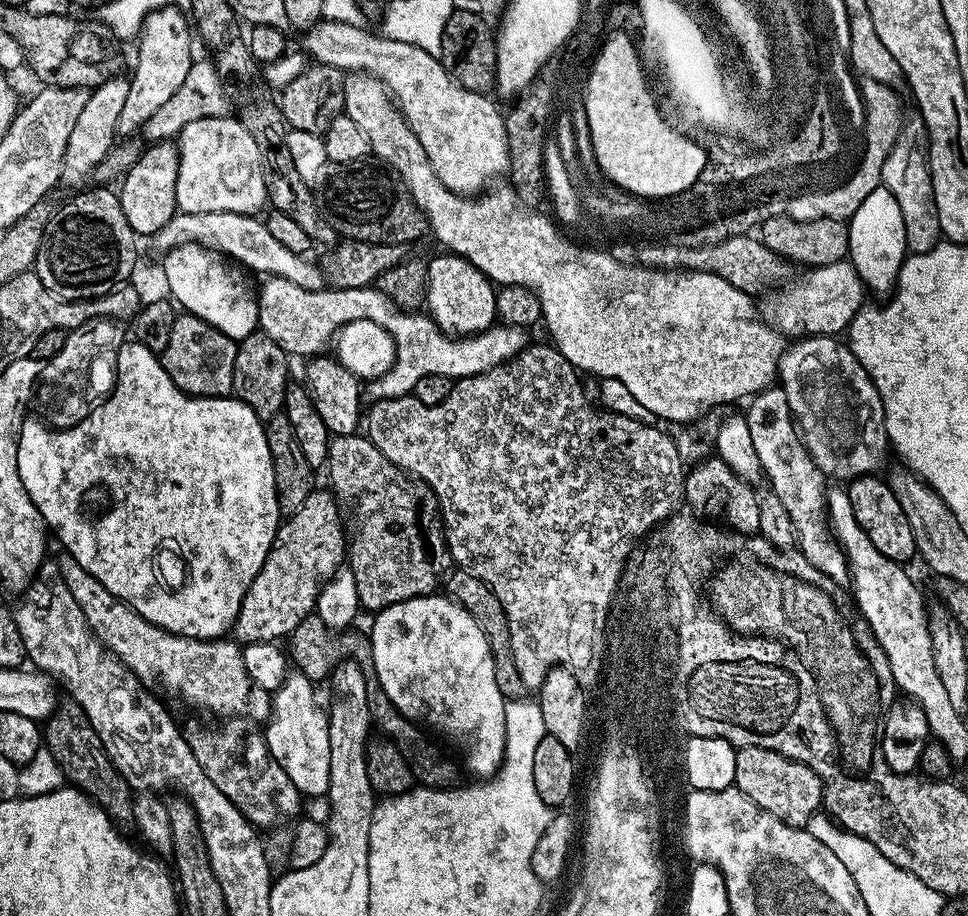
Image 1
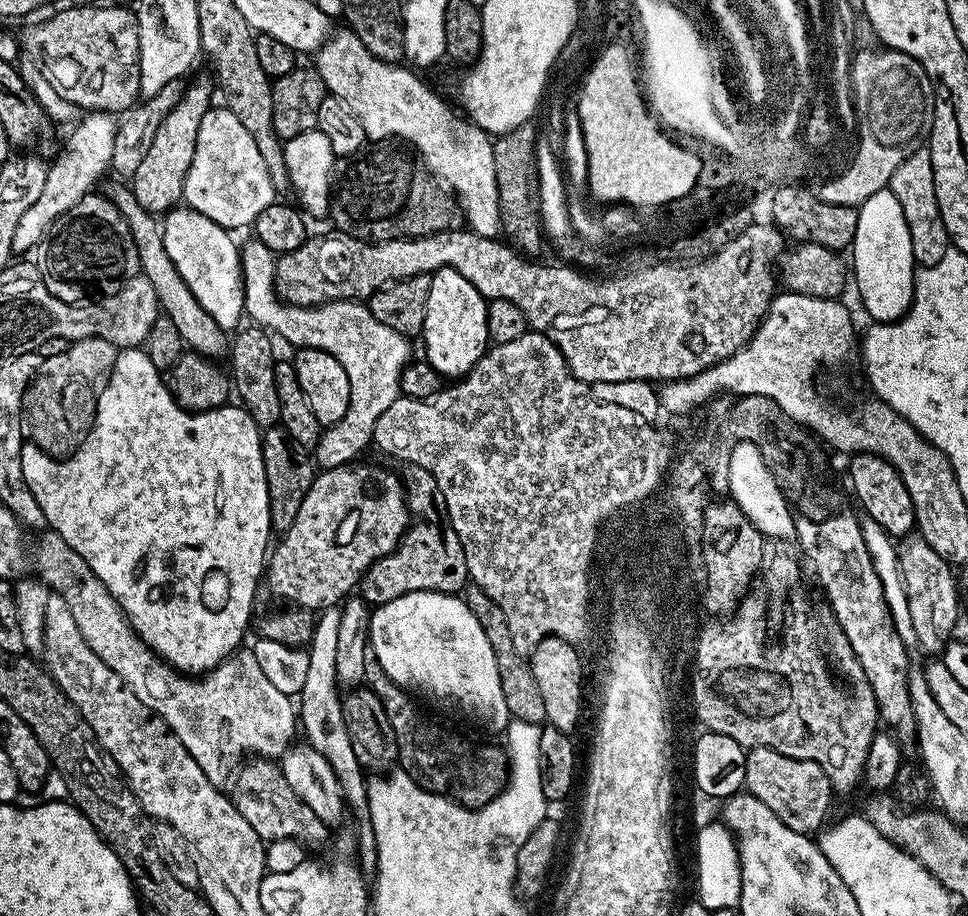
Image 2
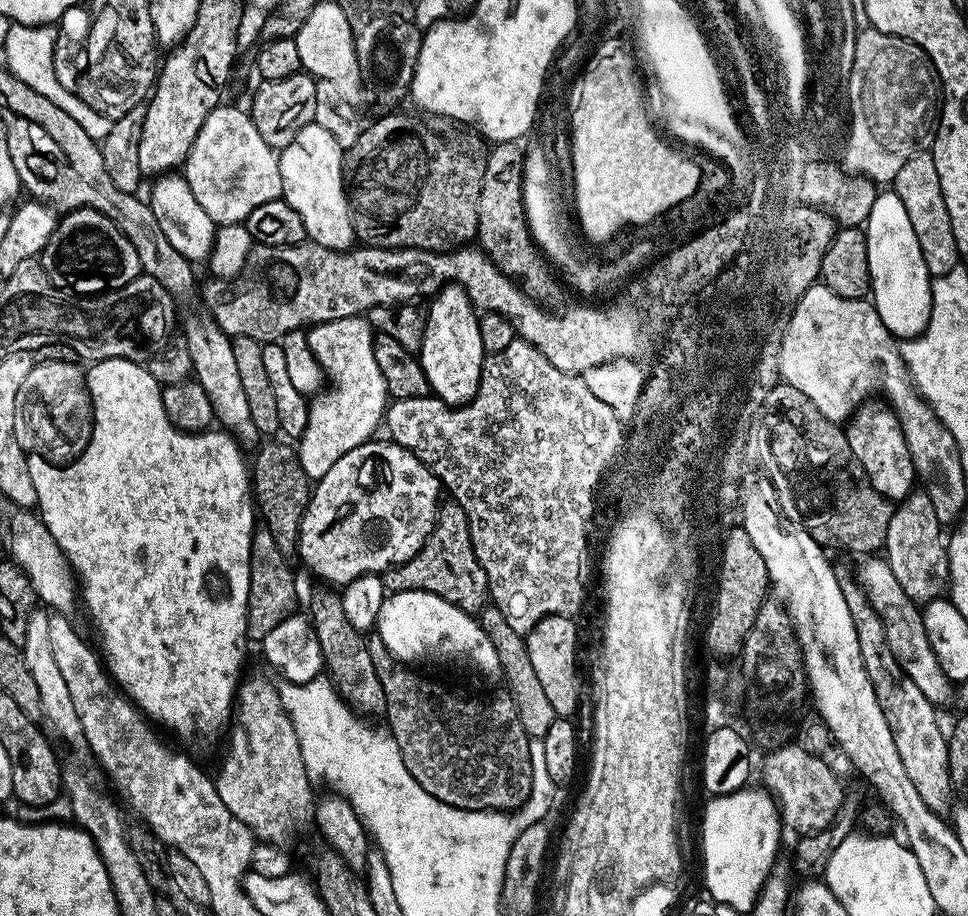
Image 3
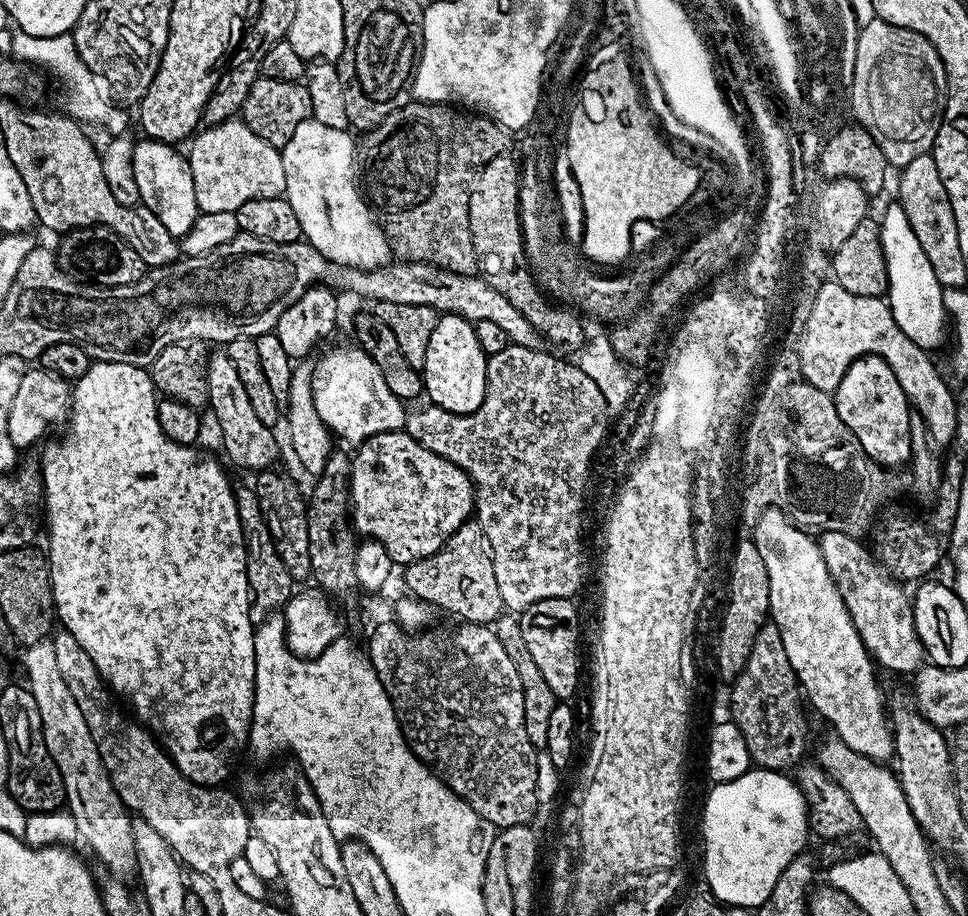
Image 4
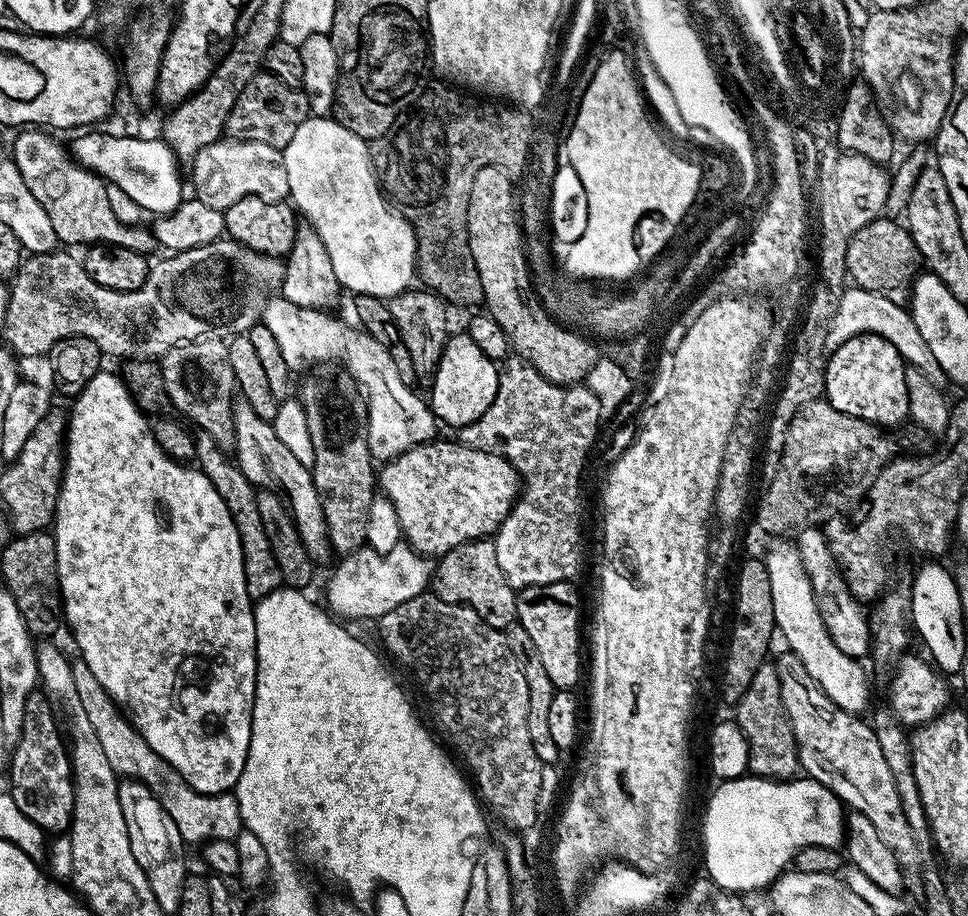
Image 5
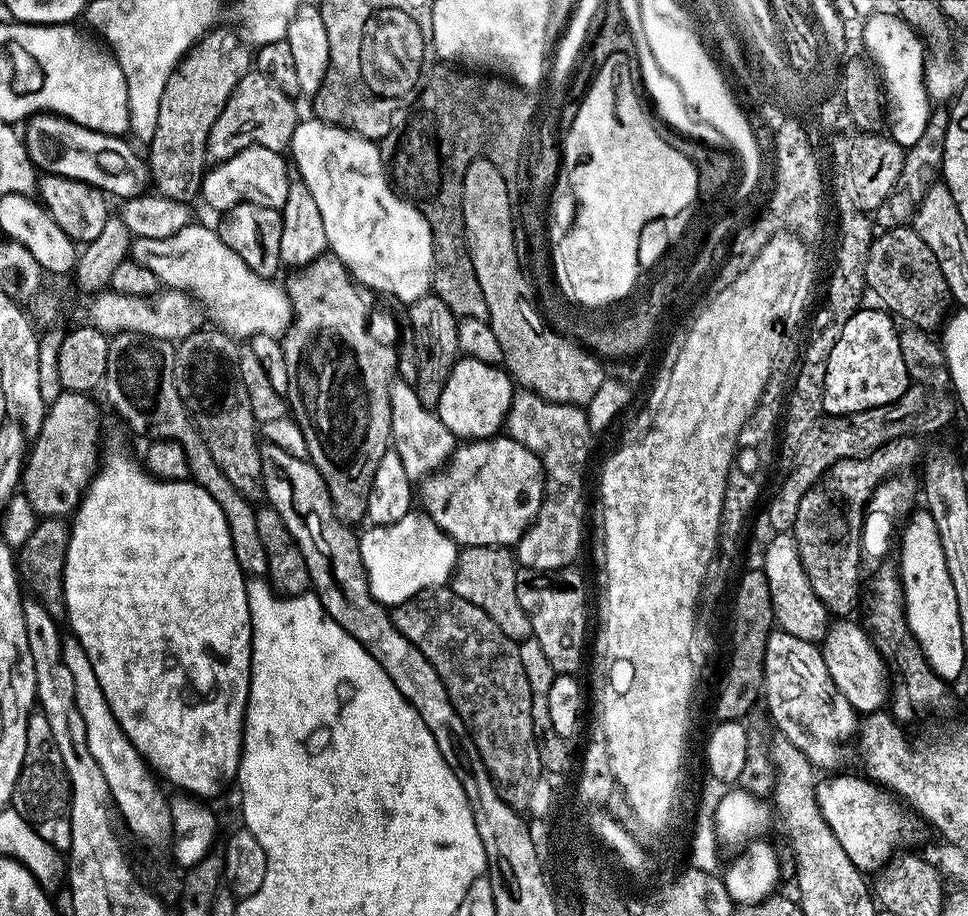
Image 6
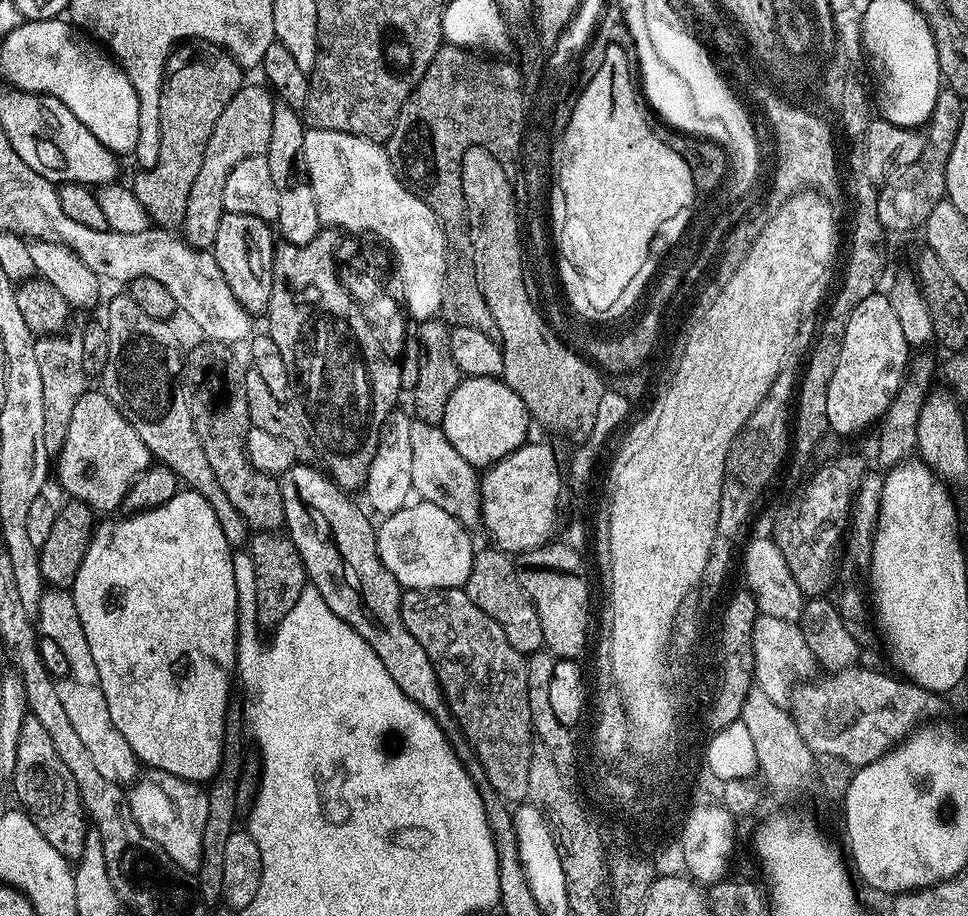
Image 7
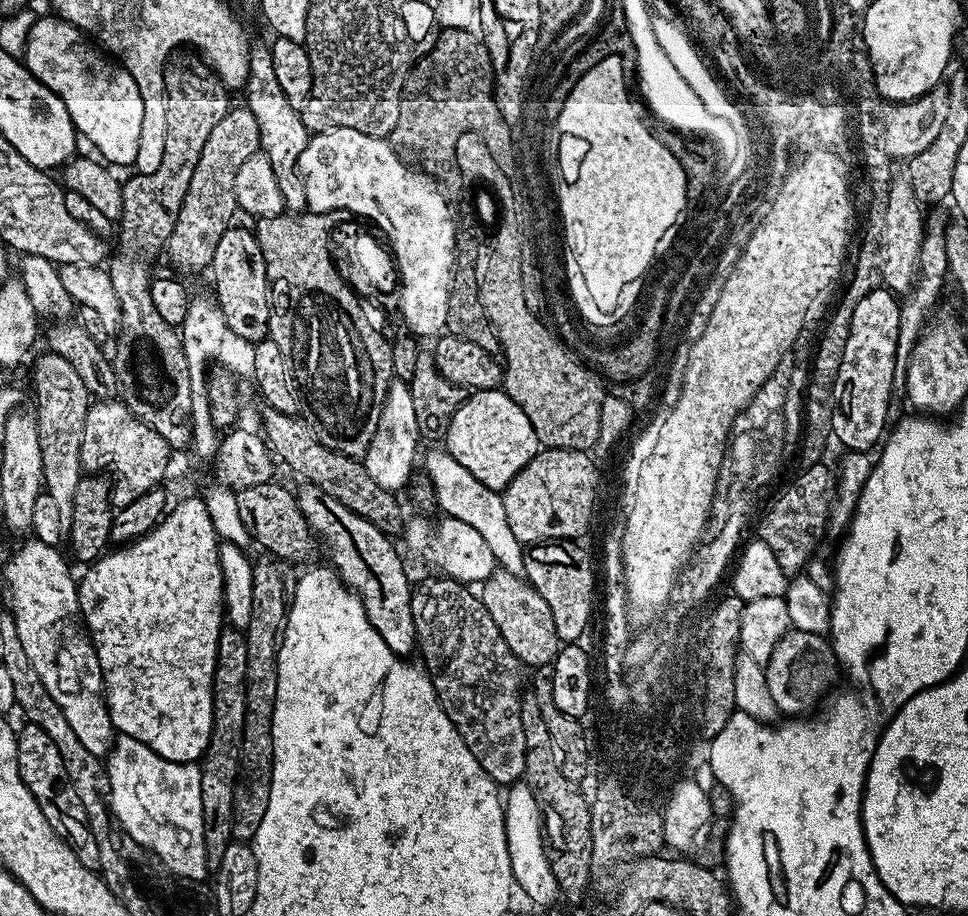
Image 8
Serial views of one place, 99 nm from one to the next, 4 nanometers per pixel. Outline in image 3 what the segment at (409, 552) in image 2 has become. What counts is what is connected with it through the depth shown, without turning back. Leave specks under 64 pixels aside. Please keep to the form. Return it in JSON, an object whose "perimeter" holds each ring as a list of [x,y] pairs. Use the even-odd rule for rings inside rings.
{"perimeter":[[[455,502],[441,503],[436,513],[436,526],[422,546],[422,550],[418,550],[418,554],[414,554],[414,558],[410,558],[406,563],[389,568],[382,577],[385,589],[389,593],[438,594],[438,598],[446,598],[446,602],[473,614],[479,613],[490,600],[486,570],[482,570],[474,554],[474,546],[470,542],[468,519],[462,506]]]}

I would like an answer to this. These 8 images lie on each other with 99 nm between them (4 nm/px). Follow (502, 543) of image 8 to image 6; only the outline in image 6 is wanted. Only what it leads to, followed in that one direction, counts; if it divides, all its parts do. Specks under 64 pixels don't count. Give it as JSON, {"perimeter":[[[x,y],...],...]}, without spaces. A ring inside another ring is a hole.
{"perimeter":[[[401,380],[395,381],[392,385],[391,430],[391,447],[402,458],[402,465],[412,482],[419,482],[425,476],[443,469],[458,447],[458,437],[450,430],[446,430],[446,426],[433,409],[418,402],[415,387]]]}

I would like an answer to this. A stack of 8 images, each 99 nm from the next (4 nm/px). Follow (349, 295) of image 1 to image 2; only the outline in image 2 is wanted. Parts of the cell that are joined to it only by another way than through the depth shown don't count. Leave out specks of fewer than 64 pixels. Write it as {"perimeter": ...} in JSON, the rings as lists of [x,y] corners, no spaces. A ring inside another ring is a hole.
{"perimeter":[[[250,238],[245,245],[241,245],[241,268],[243,270],[244,286],[244,309],[245,315],[257,327],[266,329],[273,335],[278,334],[295,349],[310,348],[320,349],[329,353],[341,362],[346,372],[347,382],[350,383],[350,406],[342,418],[333,428],[325,428],[321,431],[320,440],[314,449],[314,460],[321,469],[343,468],[351,465],[357,459],[356,456],[367,444],[373,443],[372,435],[374,426],[386,410],[395,400],[399,400],[402,393],[400,390],[400,375],[404,367],[410,363],[408,356],[409,337],[390,330],[390,326],[382,326],[382,322],[374,318],[370,313],[367,303],[363,301],[332,300],[330,303],[312,305],[310,307],[299,307],[297,304],[286,304],[276,295],[276,262],[277,257],[261,240]]]}

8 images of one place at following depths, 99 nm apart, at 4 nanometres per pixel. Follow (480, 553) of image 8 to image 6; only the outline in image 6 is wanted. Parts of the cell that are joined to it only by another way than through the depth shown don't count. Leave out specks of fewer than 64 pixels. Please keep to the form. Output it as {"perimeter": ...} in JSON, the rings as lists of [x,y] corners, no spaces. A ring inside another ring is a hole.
{"perimeter":[[[411,510],[392,525],[373,524],[366,528],[359,533],[362,566],[368,574],[368,592],[380,604],[395,606],[427,588],[451,581],[458,546],[423,511]]]}

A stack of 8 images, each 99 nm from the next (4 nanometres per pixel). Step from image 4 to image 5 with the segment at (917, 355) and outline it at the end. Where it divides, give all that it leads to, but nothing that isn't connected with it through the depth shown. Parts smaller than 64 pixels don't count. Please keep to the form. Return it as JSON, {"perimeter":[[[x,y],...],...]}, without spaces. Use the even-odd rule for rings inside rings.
{"perimeter":[[[855,286],[845,290],[840,296],[831,323],[827,325],[827,331],[829,349],[842,346],[842,342],[855,336],[878,334],[896,347],[905,362],[924,372],[931,381],[940,382],[945,379],[944,371],[938,366],[934,354],[930,354],[930,346],[926,346],[926,338],[922,338],[922,334],[918,334],[918,326],[914,326],[911,311],[905,305],[890,302],[890,298],[880,296],[876,292],[862,290]]]}

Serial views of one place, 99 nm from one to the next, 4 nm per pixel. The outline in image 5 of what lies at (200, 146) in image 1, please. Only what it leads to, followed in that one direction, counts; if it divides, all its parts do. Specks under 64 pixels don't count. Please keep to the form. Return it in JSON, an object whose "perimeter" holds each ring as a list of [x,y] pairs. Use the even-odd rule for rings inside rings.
{"perimeter":[[[221,138],[206,146],[191,161],[192,184],[196,187],[195,199],[221,210],[234,206],[238,198],[257,196],[266,202],[287,201],[288,179],[281,149],[249,140]]]}

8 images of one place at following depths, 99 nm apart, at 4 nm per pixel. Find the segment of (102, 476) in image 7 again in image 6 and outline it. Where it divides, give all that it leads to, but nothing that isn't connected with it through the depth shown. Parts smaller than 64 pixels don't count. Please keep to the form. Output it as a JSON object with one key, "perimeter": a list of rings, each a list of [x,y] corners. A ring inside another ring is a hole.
{"perimeter":[[[61,391],[60,397],[45,411],[40,432],[31,441],[24,464],[22,494],[28,499],[29,506],[36,511],[37,517],[63,517],[64,504],[69,510],[75,509],[98,471],[96,447],[100,444],[100,412],[92,398],[91,395],[82,392]]]}

